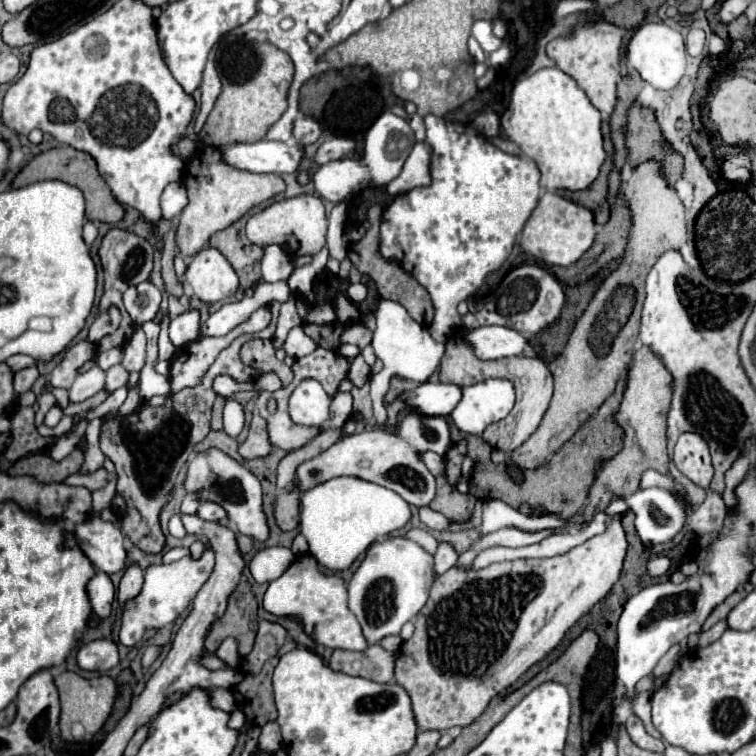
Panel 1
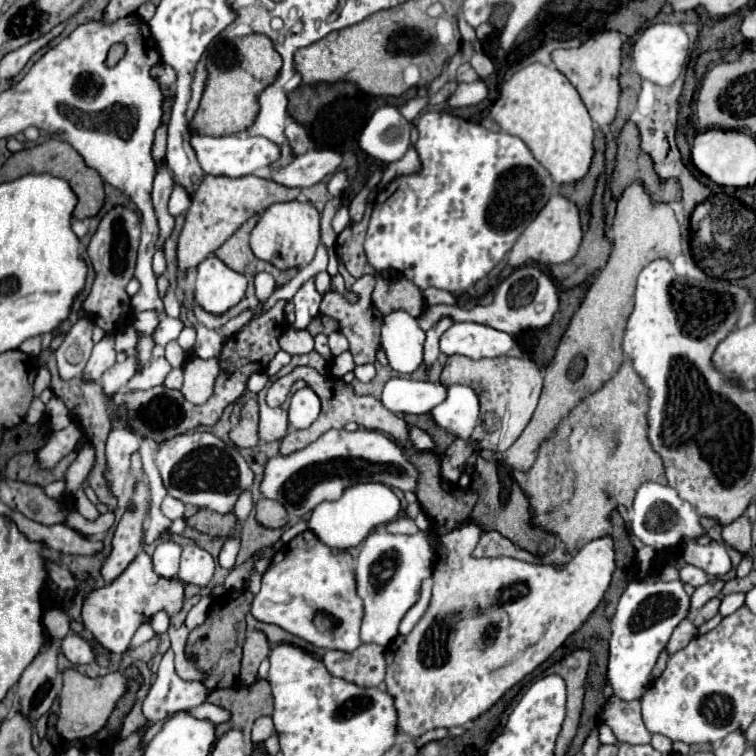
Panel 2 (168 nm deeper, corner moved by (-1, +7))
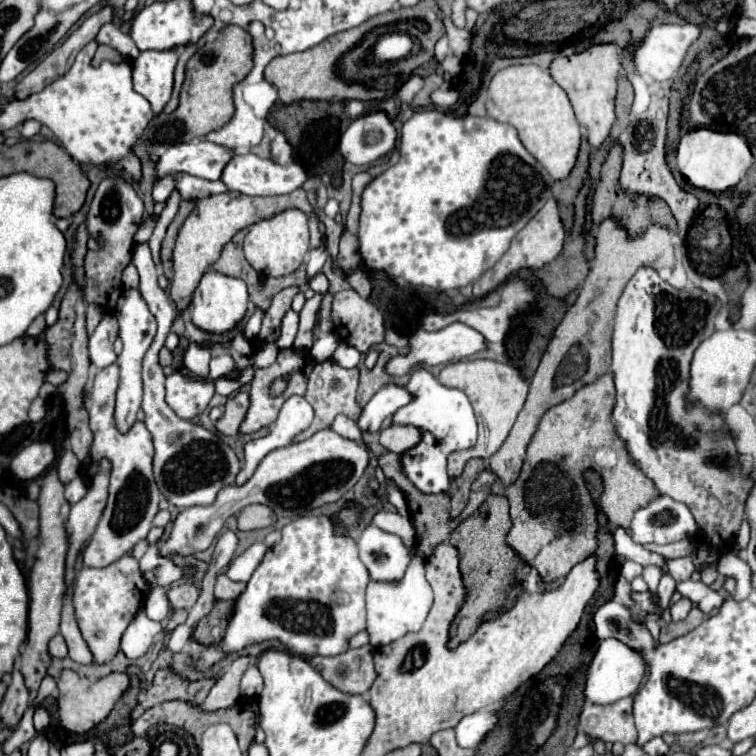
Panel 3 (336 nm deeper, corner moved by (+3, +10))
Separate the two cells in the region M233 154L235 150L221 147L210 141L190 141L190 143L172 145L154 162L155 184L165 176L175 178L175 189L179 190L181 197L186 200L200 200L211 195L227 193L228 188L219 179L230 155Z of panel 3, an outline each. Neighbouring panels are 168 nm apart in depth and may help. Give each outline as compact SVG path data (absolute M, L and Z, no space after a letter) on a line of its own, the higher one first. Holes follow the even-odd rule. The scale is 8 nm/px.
M190 141L172 145L154 162L155 184L165 176L175 178L179 174L218 181L230 155L233 154L235 150L210 141Z
M186 174L175 177L175 189L179 190L181 197L186 200L200 200L211 195L229 192L222 181L208 181Z

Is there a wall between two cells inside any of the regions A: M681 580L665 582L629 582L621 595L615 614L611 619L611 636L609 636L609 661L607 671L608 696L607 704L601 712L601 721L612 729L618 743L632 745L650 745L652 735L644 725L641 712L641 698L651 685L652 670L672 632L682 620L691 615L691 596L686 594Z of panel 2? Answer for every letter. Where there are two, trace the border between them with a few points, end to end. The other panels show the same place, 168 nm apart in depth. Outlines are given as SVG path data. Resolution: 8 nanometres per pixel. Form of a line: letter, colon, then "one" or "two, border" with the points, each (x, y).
A: two, border (610, 694), (626, 701), (632, 699), (640, 700)

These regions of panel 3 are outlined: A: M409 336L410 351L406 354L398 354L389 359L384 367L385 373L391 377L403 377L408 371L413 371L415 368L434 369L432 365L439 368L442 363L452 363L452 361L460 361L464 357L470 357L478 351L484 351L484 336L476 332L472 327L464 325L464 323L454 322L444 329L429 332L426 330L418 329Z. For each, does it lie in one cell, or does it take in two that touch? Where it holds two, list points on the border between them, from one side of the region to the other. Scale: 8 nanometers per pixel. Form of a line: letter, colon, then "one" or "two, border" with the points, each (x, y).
A: one

